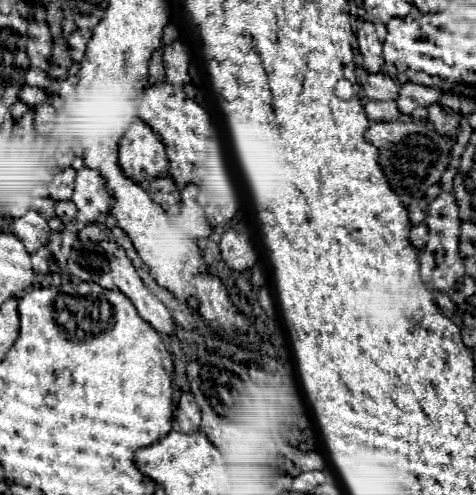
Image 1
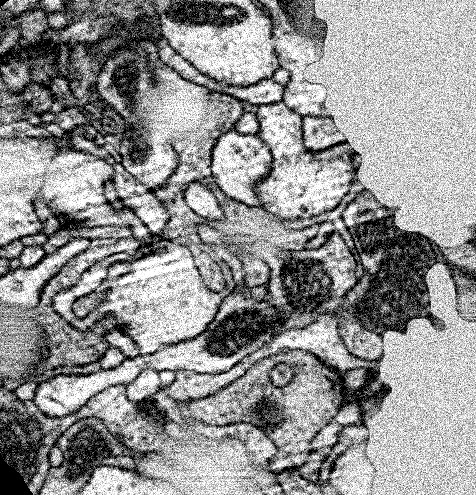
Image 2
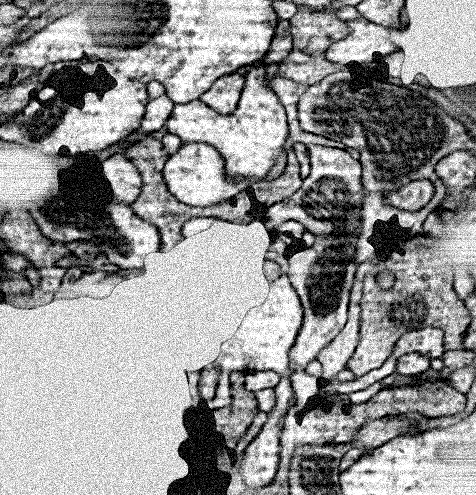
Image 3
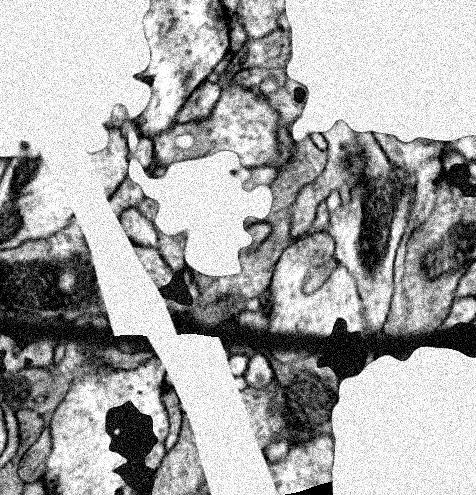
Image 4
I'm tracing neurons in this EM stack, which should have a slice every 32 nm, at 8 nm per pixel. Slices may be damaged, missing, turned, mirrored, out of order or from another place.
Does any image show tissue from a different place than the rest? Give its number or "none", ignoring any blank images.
1

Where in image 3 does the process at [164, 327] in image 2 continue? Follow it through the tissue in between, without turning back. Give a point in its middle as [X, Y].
[255, 322]

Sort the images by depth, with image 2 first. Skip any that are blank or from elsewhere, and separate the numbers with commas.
2, 3, 4

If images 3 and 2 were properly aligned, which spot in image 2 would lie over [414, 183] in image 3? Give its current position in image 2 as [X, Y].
[374, 336]

